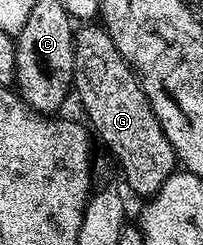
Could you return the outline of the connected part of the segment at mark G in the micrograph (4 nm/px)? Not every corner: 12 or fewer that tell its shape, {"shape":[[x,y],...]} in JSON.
{"shape":[[76,29],[75,96],[140,198],[178,171],[132,66]]}

